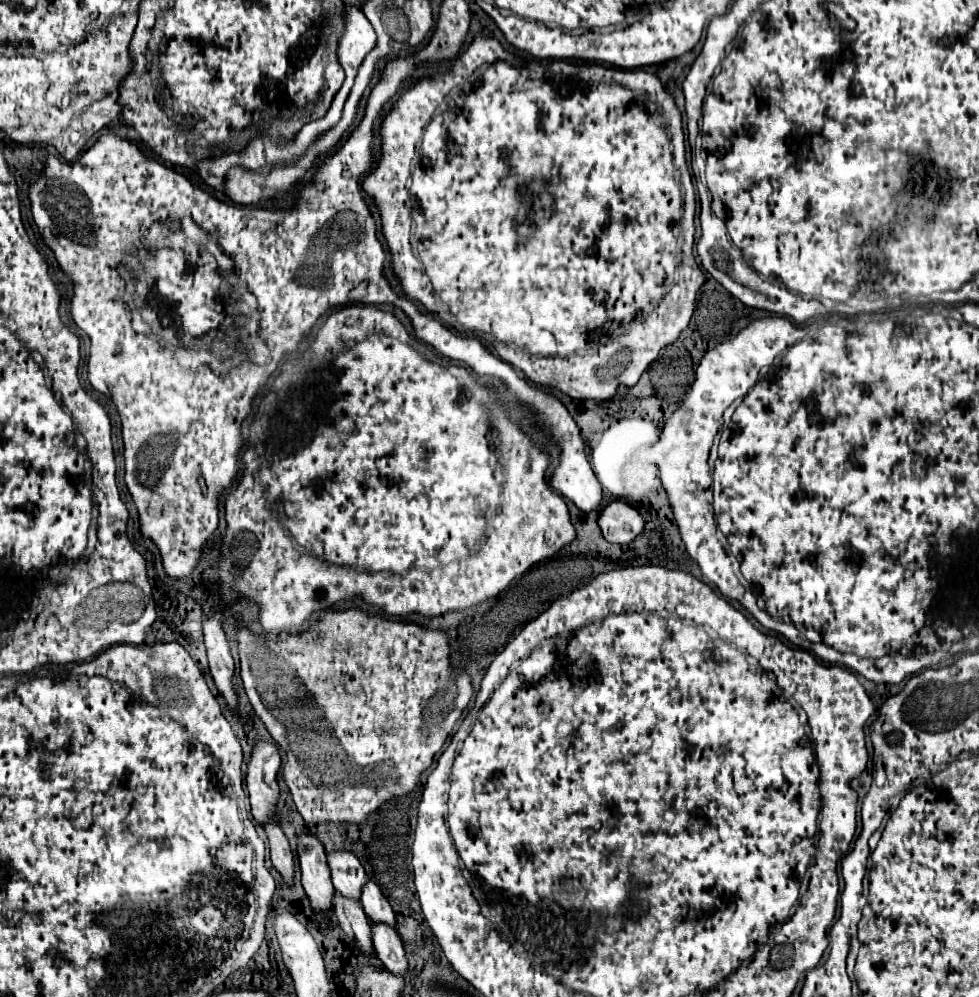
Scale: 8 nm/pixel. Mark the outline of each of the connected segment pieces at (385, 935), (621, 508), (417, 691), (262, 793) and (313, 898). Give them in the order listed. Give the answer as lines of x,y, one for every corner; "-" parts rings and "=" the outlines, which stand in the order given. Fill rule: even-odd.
370,923
372,925
372,943
378,959
384,963
384,967
396,975
406,975
408,961
404,957
404,947
402,941
396,933
386,923
=
612,501
600,511
598,525
602,535
610,543
632,543
638,535
644,533
642,515
628,505
626,501
=
331,611
320,613
318,620
309,623
308,631
298,635
278,635
278,637
264,637
254,635
248,629
238,631
238,651
240,651
240,677
244,681
246,695
256,711
256,715
264,721
266,729
276,729
276,745
286,753
286,763
282,767
282,775
286,775
286,785
292,793
294,805
298,813
304,817
306,823
318,821
350,821
360,823
372,813
380,803
408,795
424,769
430,767
432,757
442,749
448,733
460,719
462,711
472,699
472,685
470,679
462,673
454,673
448,665
448,637
438,629
424,629
414,623
402,623
394,619
386,619
382,615
368,615
362,611
-
440,713
446,717
440,721
=
256,741
252,747
252,755
246,769
246,787
250,795
252,815
258,823
264,823
268,813
276,815
276,801
278,801
278,775
280,769
280,755
274,743
=
316,835
298,837
298,859
302,869
302,885
316,913
328,911
332,907
334,885
330,881
326,851

